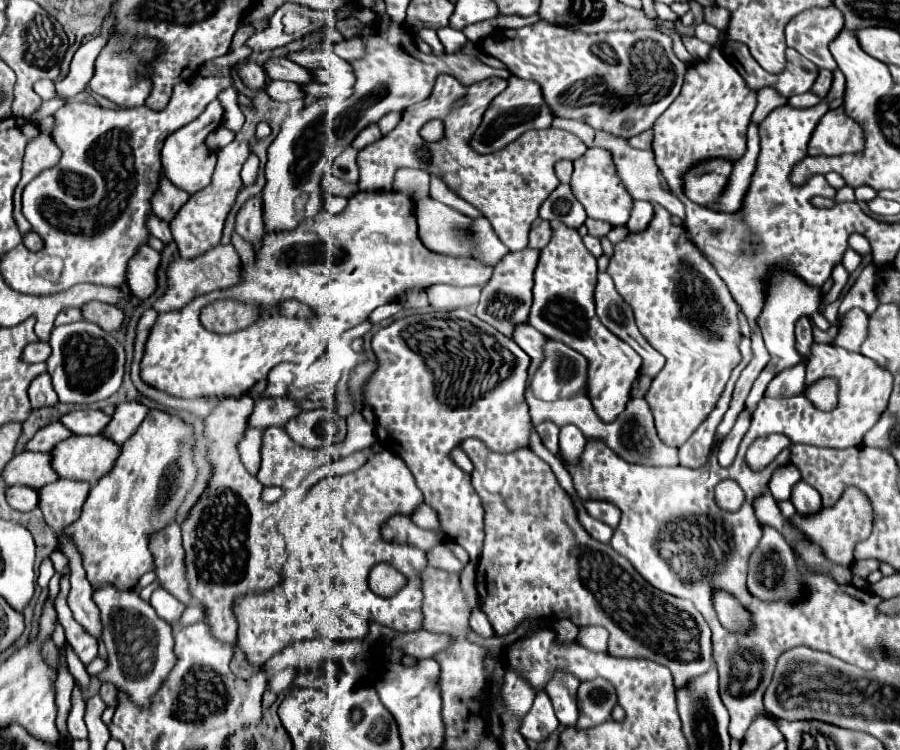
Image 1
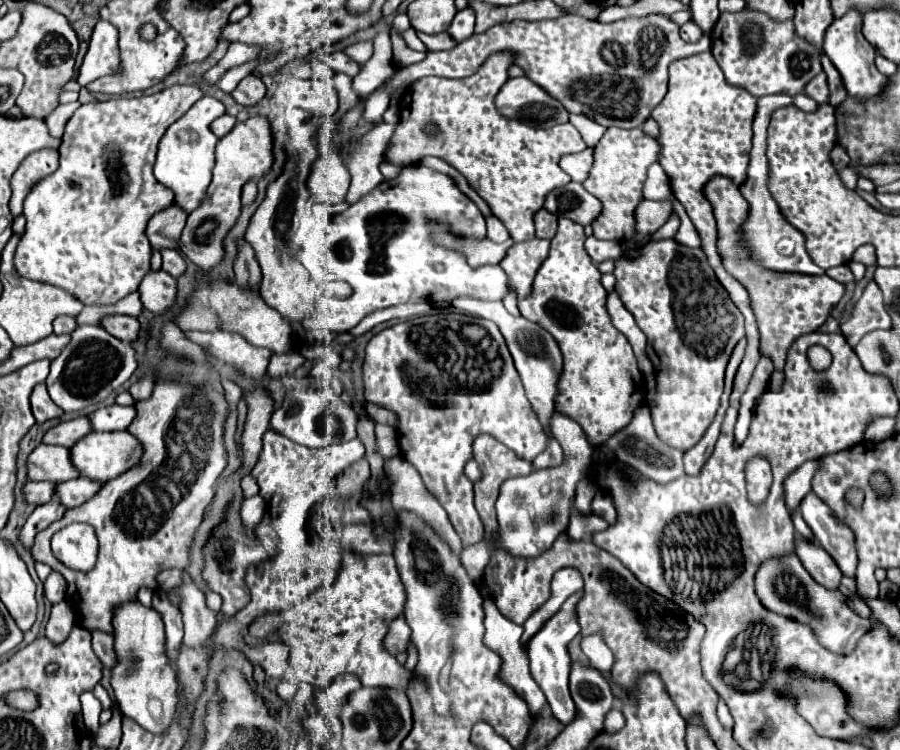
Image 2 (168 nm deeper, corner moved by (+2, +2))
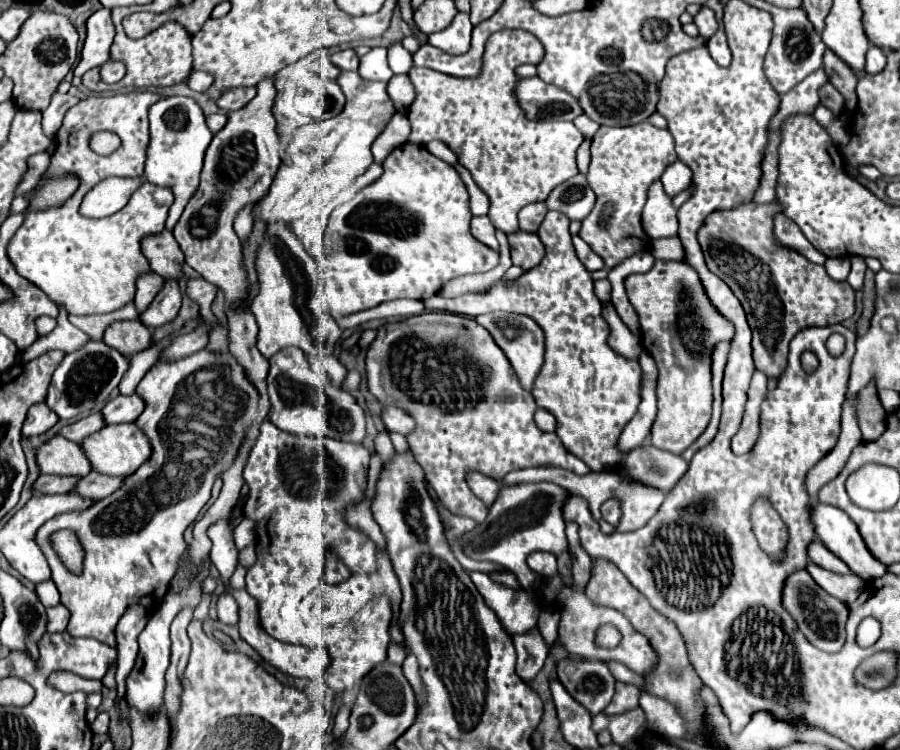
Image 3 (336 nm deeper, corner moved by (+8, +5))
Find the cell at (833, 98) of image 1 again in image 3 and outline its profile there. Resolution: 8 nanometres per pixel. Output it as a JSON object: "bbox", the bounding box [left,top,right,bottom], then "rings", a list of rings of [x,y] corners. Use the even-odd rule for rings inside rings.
{"bbox":[824,50,858,110],"rings":[[[832,50],[824,52],[824,70],[830,78],[830,84],[834,84],[840,94],[846,100],[846,108],[854,110],[856,108],[856,84],[858,78],[856,74],[852,74],[852,70],[848,70],[848,66],[844,66],[844,62],[840,62],[840,58],[836,58],[836,54],[832,54]]]}

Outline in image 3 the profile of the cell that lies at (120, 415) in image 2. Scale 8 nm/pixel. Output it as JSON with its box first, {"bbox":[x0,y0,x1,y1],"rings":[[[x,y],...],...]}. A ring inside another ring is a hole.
{"bbox":[104,394,144,424],"rings":[[[138,394],[132,396],[116,396],[110,400],[104,408],[104,420],[106,424],[122,424],[122,422],[134,422],[144,412],[144,400],[138,398]]]}

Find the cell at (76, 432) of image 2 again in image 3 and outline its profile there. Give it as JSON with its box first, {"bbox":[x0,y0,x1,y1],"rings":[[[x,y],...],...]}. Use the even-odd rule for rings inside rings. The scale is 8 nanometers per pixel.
{"bbox":[60,412,106,444],"rings":[[[92,412],[92,414],[88,414],[86,418],[70,424],[70,426],[64,426],[64,428],[60,430],[60,436],[82,444],[84,438],[88,438],[88,436],[94,434],[94,432],[98,432],[98,430],[104,428],[104,426],[106,426],[106,422],[104,422],[102,414],[100,414],[100,412]]]}

